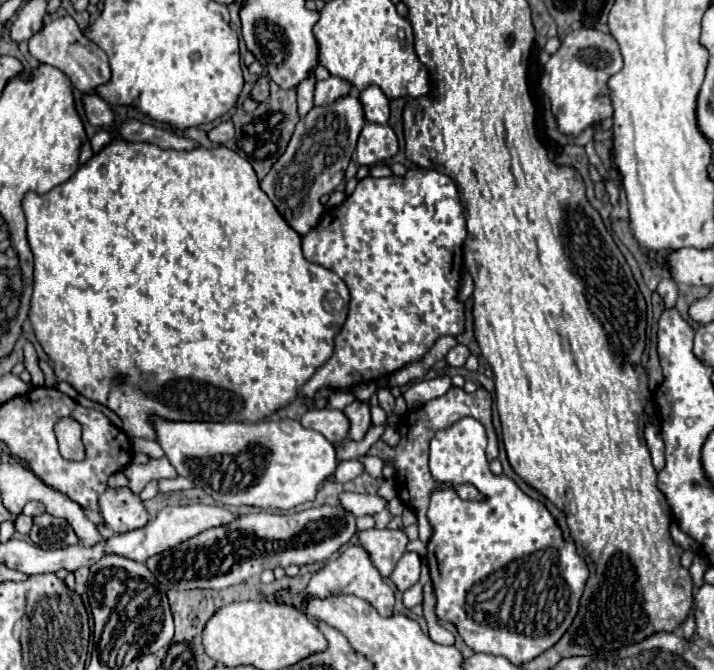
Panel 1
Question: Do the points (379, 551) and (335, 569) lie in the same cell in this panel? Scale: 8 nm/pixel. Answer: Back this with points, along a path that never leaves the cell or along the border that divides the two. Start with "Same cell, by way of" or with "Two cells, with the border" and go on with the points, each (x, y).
Two cells, with the border (356, 540), (366, 548), (374, 566), (383, 576), (383, 579), (388, 581)

